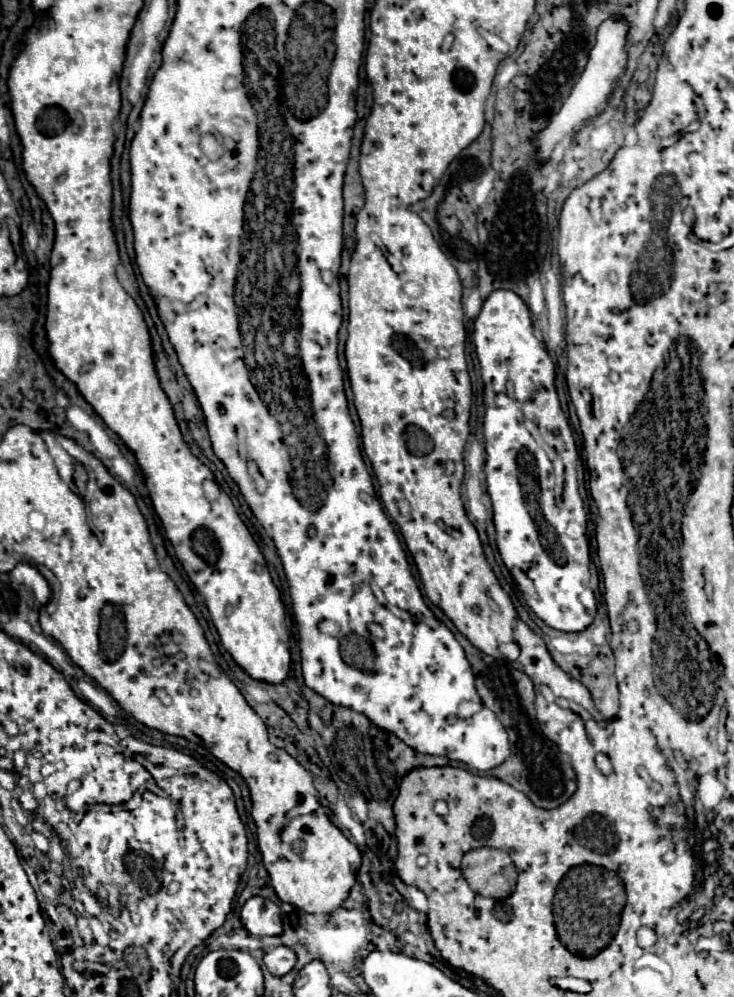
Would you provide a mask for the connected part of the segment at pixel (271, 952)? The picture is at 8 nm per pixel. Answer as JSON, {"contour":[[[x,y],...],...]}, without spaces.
{"contour":[[[276,946],[276,948],[268,948],[264,952],[264,964],[268,968],[270,974],[276,974],[276,976],[284,976],[288,974],[294,964],[296,964],[296,954],[292,948],[288,946]]]}

